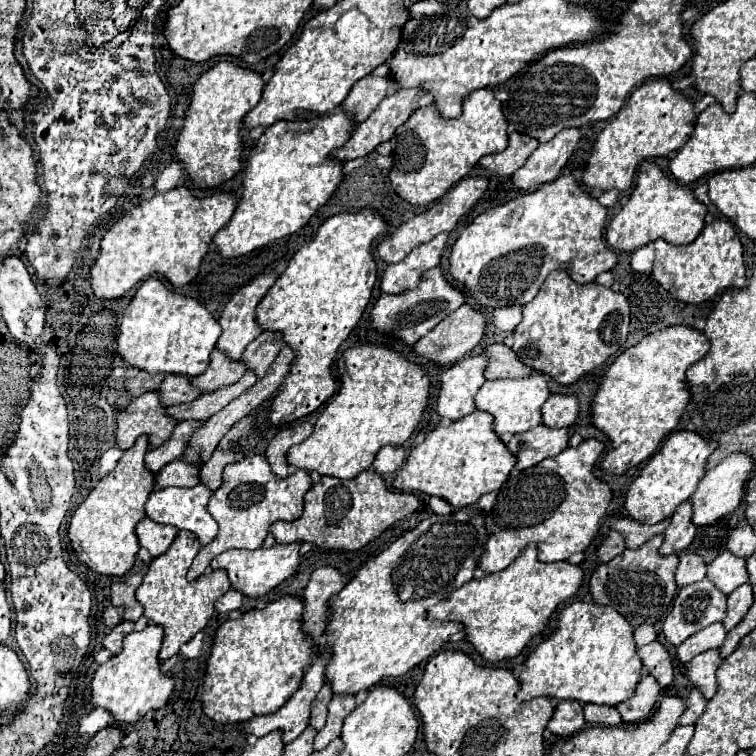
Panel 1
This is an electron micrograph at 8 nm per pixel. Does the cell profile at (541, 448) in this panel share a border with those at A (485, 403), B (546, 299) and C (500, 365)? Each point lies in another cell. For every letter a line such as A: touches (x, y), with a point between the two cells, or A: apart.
A: touches (528, 430)
B: apart
C: apart

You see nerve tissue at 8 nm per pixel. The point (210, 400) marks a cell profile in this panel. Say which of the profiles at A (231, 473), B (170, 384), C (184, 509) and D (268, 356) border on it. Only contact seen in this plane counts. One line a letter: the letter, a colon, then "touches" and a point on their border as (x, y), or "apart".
A: apart
B: touches (184, 402)
C: apart
D: touches (254, 371)

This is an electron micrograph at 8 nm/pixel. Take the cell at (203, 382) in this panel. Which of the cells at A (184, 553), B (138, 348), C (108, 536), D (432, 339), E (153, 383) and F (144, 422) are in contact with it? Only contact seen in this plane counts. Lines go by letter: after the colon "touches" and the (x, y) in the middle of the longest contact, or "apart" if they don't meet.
A: apart
B: touches (207, 365)
C: apart
D: apart
E: apart
F: apart

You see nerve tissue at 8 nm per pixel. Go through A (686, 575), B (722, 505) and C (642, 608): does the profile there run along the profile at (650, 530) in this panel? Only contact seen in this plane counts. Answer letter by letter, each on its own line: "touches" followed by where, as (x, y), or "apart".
A: apart
B: apart
C: touches (644, 542)

